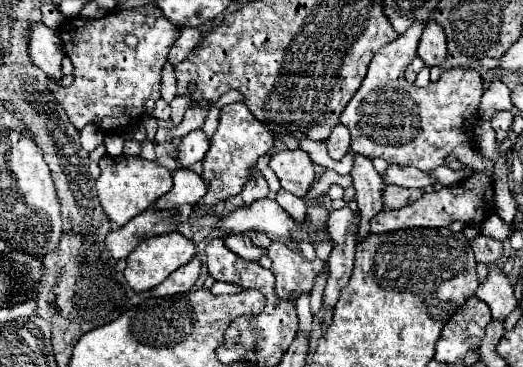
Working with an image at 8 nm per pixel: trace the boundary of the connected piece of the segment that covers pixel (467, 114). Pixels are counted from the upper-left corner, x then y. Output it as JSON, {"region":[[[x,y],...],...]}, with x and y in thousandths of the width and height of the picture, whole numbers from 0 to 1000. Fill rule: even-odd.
{"region":[[[792,57],[792,68],[784,68],[784,79],[776,79],[776,90],[769,90],[753,112],[738,117],[715,150],[715,161],[704,183],[704,204],[696,210],[688,243],[681,248],[681,259],[669,270],[669,281],[662,286],[662,297],[650,313],[650,335],[662,341],[673,362],[673,411],[692,417],[707,433],[730,428],[746,450],[750,444],[784,450],[784,455],[795,455],[807,466],[849,450],[849,428],[857,417],[868,417],[887,450],[899,450],[906,466],[925,466],[929,477],[941,482],[945,444],[914,417],[906,379],[902,379],[902,351],[914,335],[914,281],[925,253],[925,226],[922,226],[914,193],[906,193],[906,188],[853,188],[853,193],[845,193],[845,204],[834,226],[822,226],[811,243],[803,243],[772,215],[776,183],[797,153],[807,79],[811,79],[811,63]]]}

